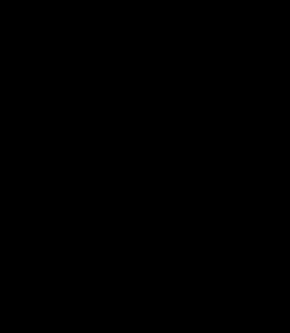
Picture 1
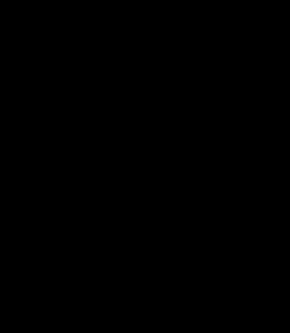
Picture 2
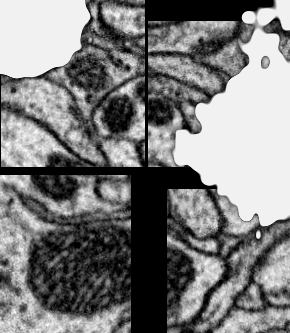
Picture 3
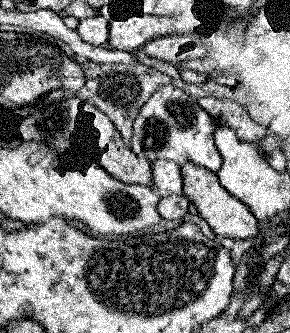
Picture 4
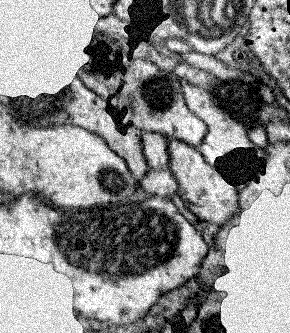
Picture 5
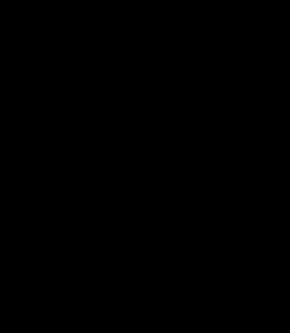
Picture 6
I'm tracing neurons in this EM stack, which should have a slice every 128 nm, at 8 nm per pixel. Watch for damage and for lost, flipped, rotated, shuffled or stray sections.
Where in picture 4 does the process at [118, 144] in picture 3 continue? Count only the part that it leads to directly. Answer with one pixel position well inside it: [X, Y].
[169, 179]

